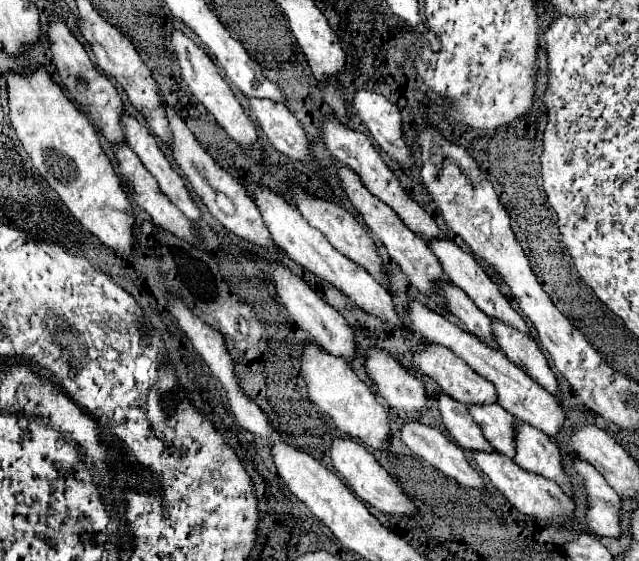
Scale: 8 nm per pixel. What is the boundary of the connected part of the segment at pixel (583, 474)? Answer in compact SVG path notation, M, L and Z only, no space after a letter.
M574 457L572 459L576 475L582 479L582 487L586 491L586 527L600 535L600 537L618 537L622 533L620 529L620 519L618 519L618 509L620 509L620 497L618 493L606 483L606 479L584 459Z

